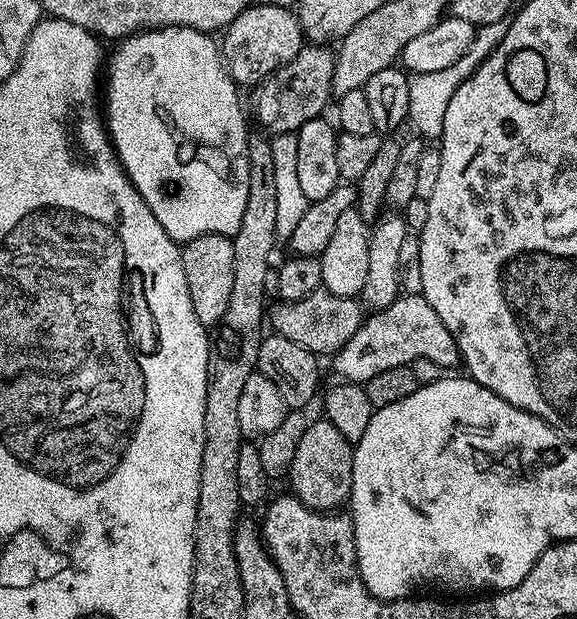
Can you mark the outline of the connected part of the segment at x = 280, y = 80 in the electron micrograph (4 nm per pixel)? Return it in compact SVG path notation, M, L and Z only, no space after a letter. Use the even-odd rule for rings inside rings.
M305 45L281 69L254 88L255 119L264 132L272 136L298 131L305 121L318 119L332 102L331 86L335 72L336 52L327 45Z

